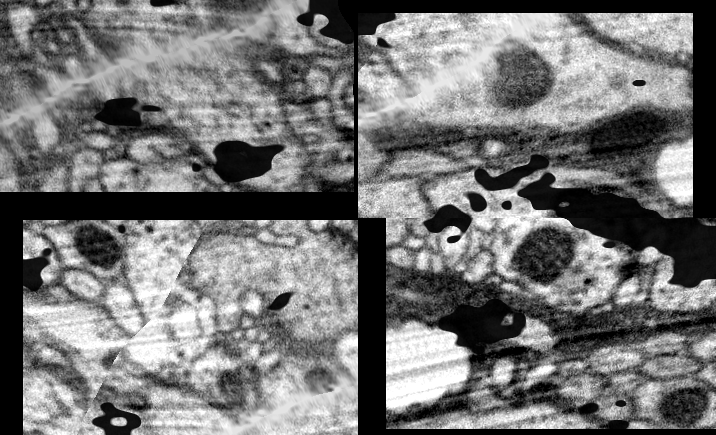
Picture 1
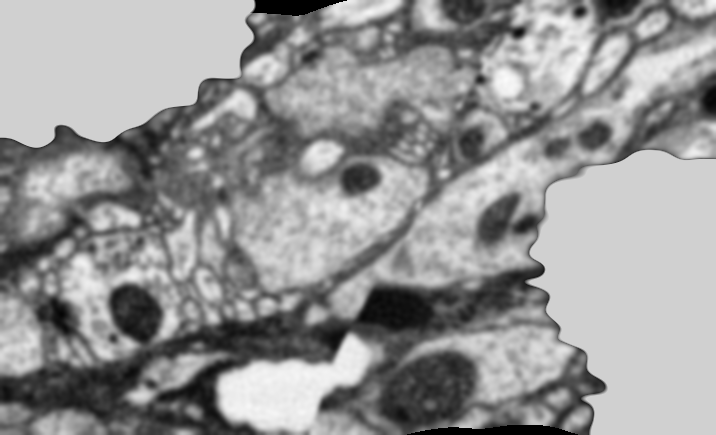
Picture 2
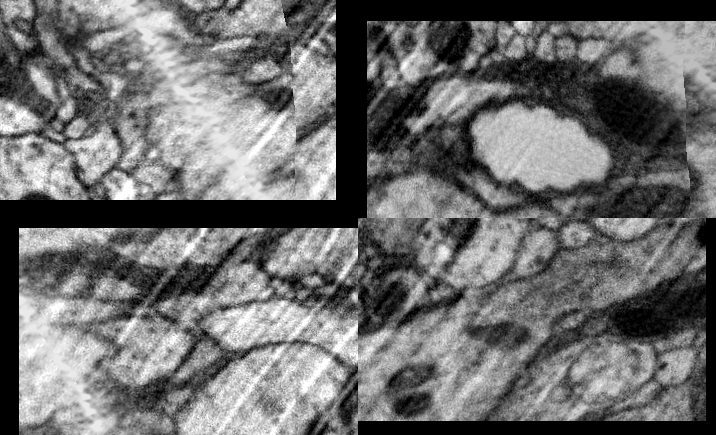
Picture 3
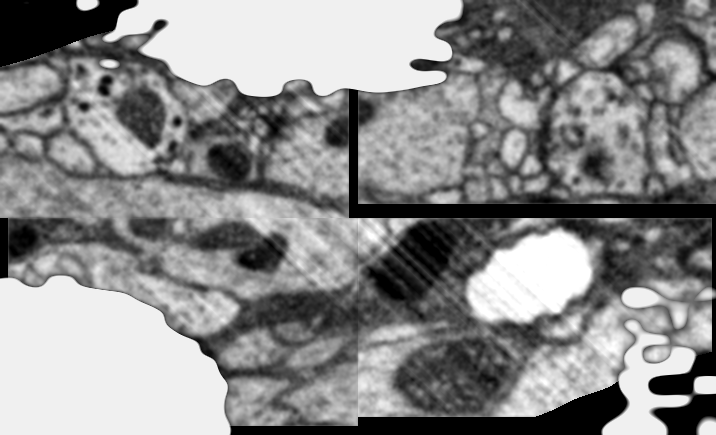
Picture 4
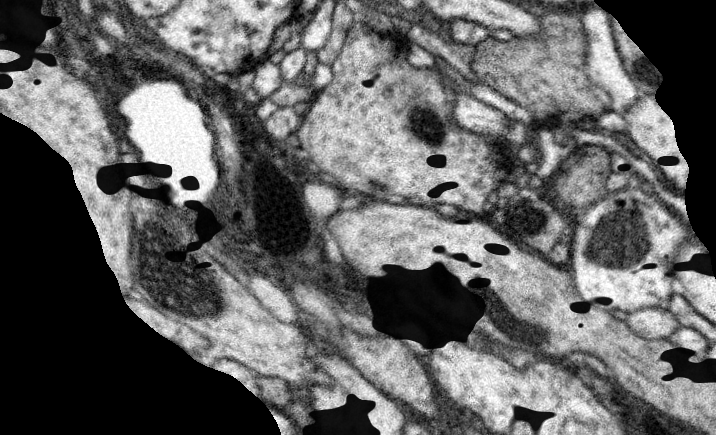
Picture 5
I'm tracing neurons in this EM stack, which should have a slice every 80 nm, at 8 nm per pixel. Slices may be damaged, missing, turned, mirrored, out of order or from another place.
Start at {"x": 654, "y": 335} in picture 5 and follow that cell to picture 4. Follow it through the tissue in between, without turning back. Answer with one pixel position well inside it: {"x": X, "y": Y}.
{"x": 68, "y": 154}

